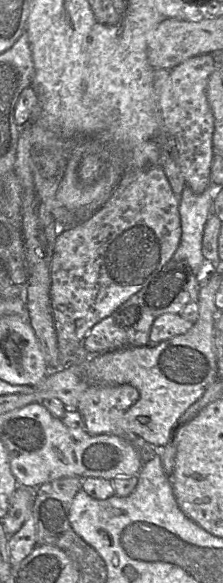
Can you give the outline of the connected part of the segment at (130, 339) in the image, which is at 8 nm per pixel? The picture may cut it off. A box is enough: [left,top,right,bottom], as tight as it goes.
[82,258,200,354]

